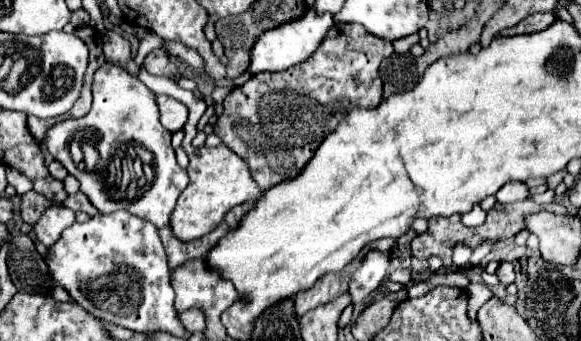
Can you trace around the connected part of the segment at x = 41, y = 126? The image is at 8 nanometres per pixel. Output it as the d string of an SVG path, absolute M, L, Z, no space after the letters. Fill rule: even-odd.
M28 116L28 128L30 128L30 134L34 136L34 138L38 138L38 140L42 140L44 138L44 134L46 134L46 130L50 128L50 126L54 126L58 120L40 120L40 118L36 118L36 116Z

